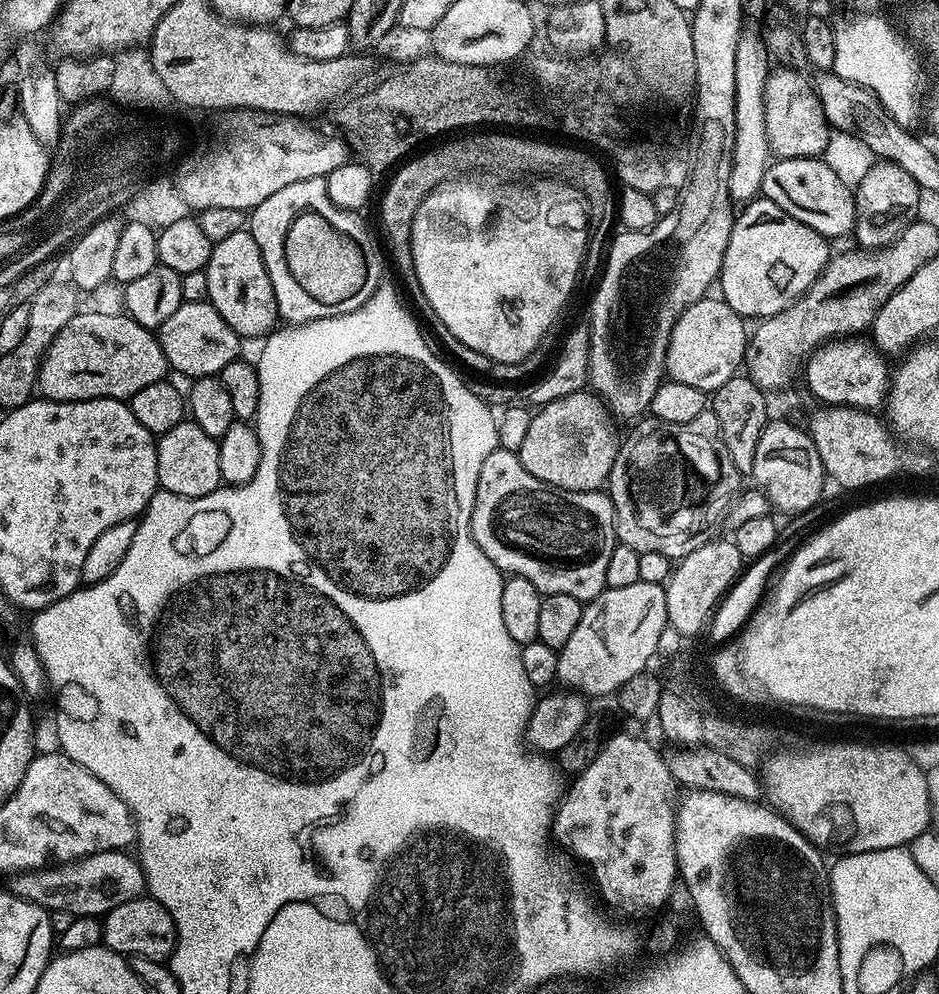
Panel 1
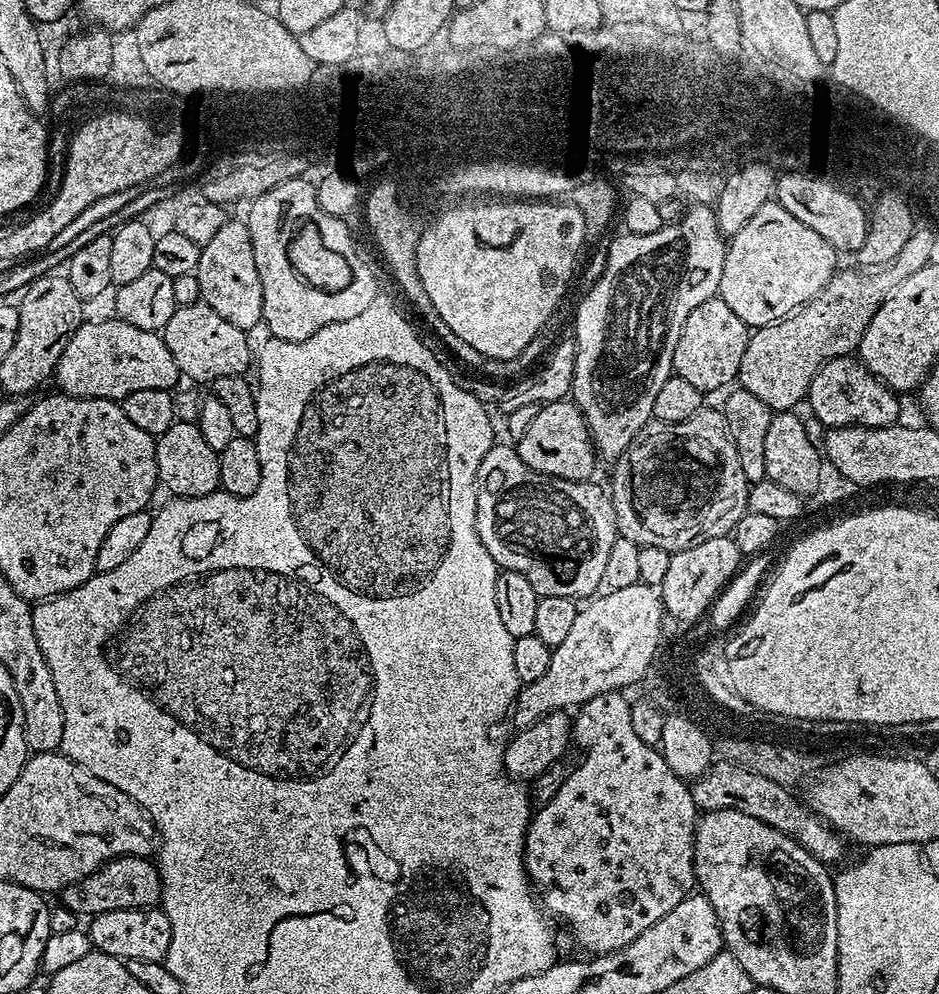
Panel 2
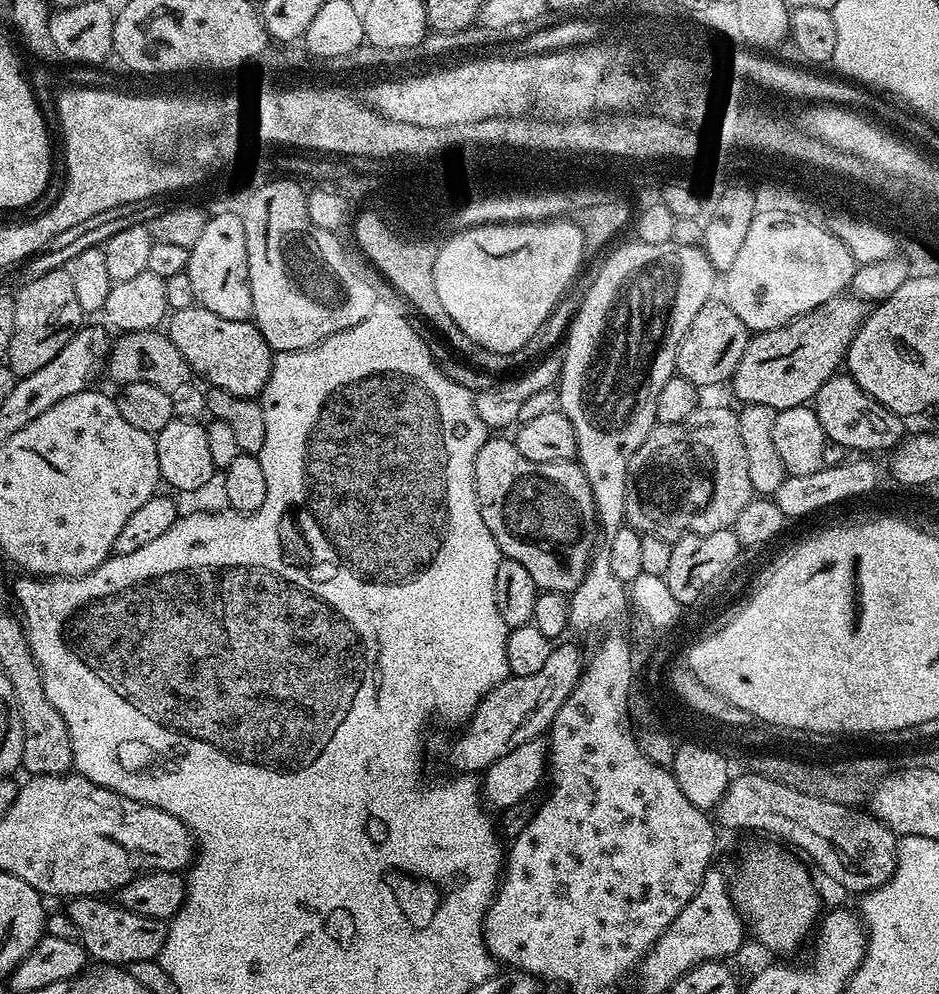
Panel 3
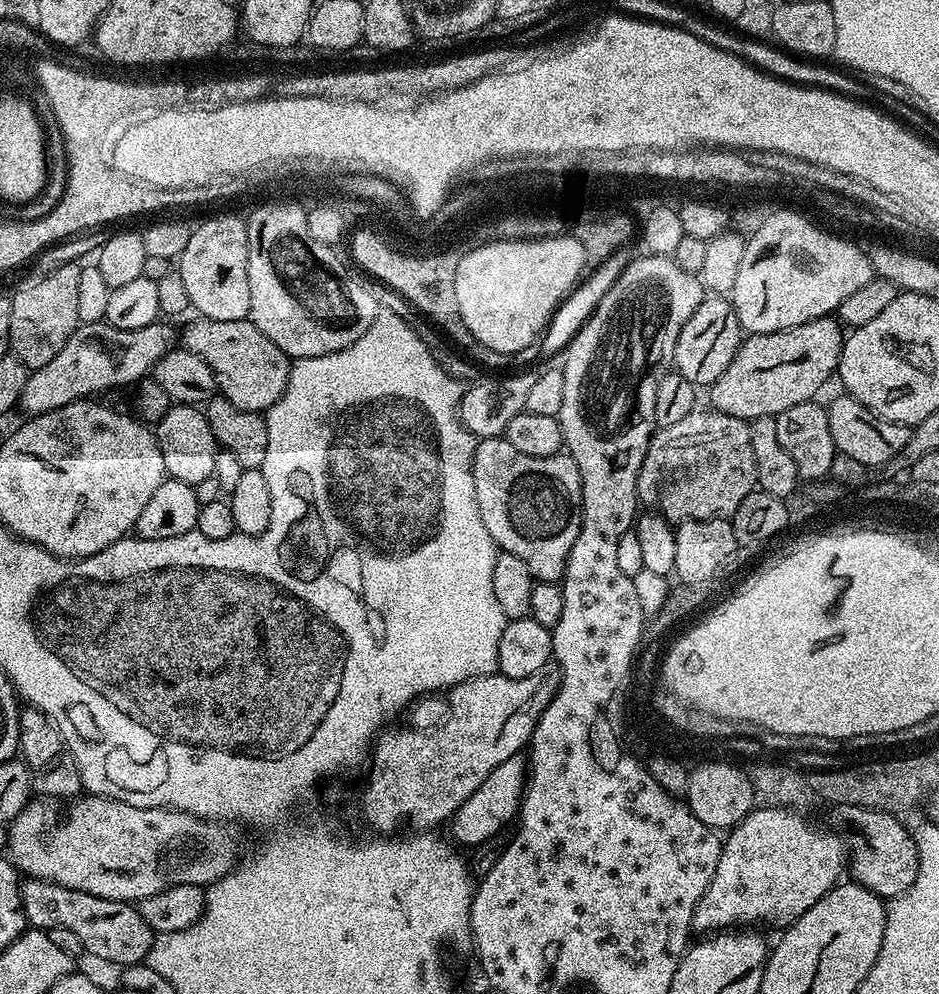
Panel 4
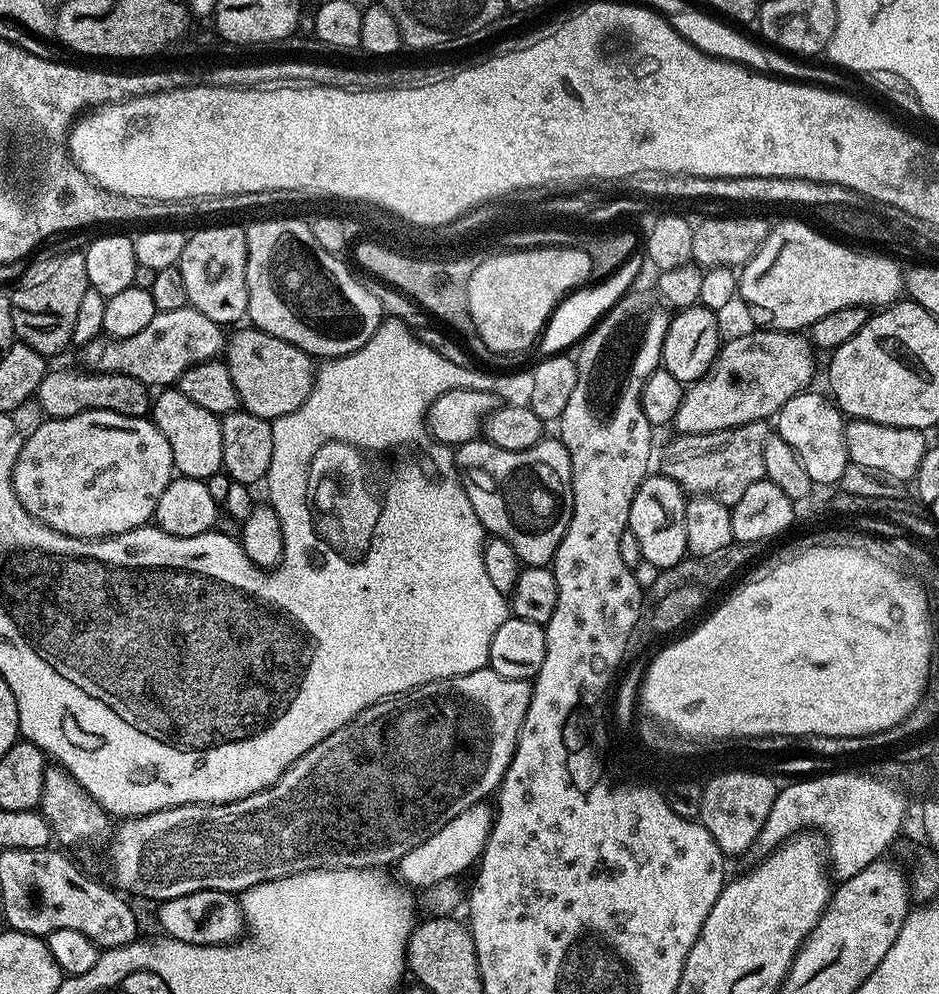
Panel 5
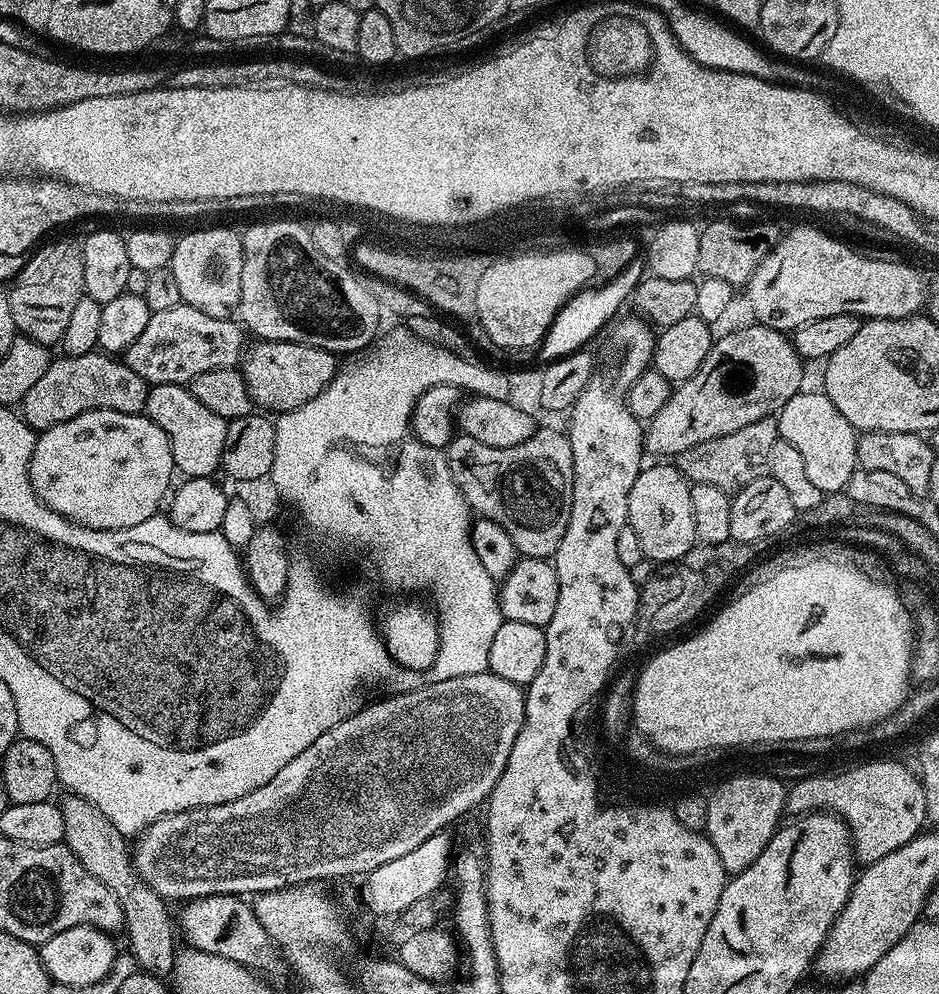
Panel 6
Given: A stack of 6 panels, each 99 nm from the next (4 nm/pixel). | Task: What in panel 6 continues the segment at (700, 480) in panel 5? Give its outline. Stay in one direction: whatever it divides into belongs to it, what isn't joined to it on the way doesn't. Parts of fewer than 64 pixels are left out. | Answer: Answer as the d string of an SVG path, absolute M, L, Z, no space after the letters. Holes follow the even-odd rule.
M767 416L758 422L750 422L750 426L742 426L742 430L734 430L734 434L722 434L722 438L710 438L710 442L690 446L690 450L675 457L674 463L692 484L718 486L724 492L735 494L768 472L770 450L774 450L779 439L777 421Z

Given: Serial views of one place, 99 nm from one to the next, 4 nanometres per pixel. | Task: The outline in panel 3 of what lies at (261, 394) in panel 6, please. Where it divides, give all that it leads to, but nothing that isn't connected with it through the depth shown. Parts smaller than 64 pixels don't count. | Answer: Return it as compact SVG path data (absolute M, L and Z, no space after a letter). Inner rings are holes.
M193 306L167 317L166 334L178 346L178 354L186 358L189 369L205 380L205 385L249 398L259 397L263 392L274 353L251 319L222 318L214 310Z

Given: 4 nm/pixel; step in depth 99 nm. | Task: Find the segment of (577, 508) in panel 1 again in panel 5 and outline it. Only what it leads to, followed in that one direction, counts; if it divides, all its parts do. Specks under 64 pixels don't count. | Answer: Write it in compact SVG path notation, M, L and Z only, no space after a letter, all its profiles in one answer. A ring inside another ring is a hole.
M477 438L459 445L456 457L470 506L474 506L474 514L478 514L485 533L510 542L521 565L551 565L572 521L572 463L566 446L559 439L545 438L530 450L502 450L488 440Z

